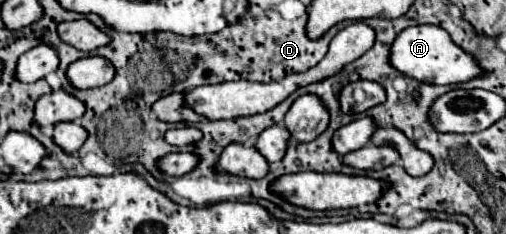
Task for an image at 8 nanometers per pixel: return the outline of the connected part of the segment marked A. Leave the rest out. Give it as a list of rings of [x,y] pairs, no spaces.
[[[432,24],[410,26],[402,30],[392,44],[390,64],[402,74],[426,84],[460,84],[486,74],[486,70],[470,52],[464,52],[460,46],[456,46],[444,28]]]

